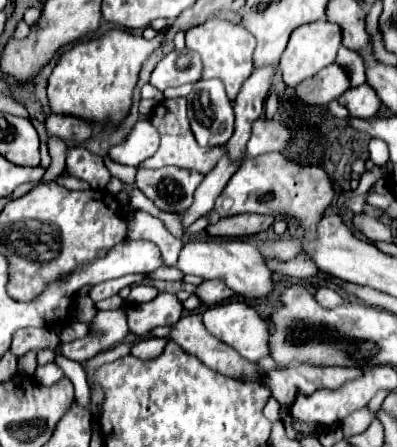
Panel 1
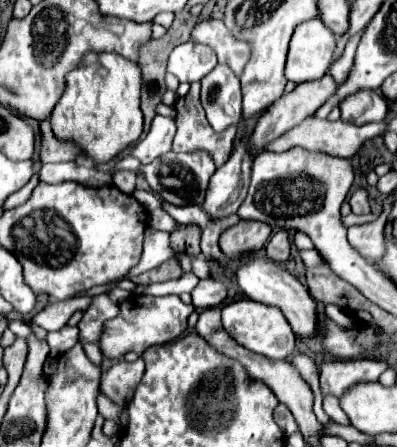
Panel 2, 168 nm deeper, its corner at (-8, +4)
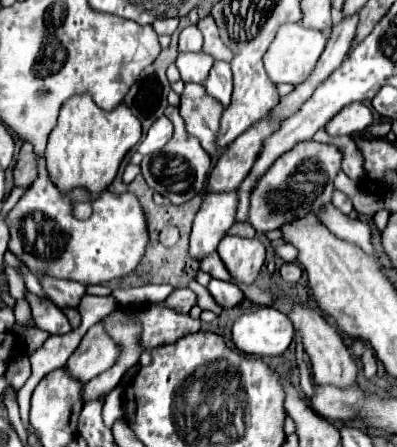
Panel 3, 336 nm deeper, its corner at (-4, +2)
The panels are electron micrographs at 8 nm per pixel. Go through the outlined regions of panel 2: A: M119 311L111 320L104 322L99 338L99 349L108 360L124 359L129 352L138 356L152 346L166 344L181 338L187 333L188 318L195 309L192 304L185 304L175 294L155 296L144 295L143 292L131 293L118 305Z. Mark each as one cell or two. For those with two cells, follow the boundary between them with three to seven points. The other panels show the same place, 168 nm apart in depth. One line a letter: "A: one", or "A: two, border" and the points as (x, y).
A: one

